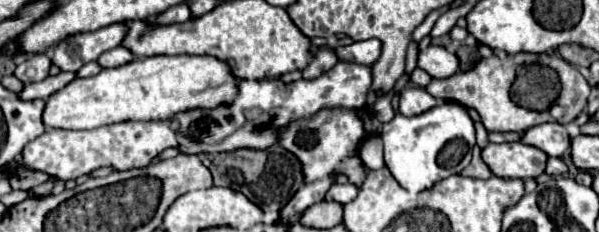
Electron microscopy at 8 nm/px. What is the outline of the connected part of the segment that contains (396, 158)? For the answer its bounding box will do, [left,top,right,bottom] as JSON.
[381,101,475,193]

